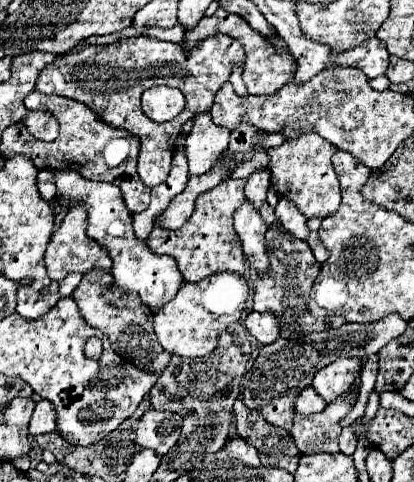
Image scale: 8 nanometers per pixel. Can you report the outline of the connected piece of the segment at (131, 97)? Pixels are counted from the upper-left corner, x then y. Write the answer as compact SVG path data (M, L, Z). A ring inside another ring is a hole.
M225 34L211 36L211 38L203 40L199 44L199 50L191 52L189 58L185 56L185 50L181 50L181 46L177 46L177 44L163 42L163 40L149 38L149 36L137 36L137 38L119 40L119 42L109 44L109 46L87 46L83 52L71 52L67 56L57 58L53 64L49 64L47 68L41 70L35 90L41 92L41 94L59 94L59 96L67 96L71 100L83 102L105 124L109 124L113 128L123 128L129 134L137 136L140 142L137 172L141 176L141 182L145 182L145 186L153 188L157 184L163 184L167 180L167 176L169 176L171 158L173 158L173 152L175 152L175 140L181 134L183 124L187 120L195 118L197 112L207 112L213 106L215 94L221 90L221 86L225 82L229 82L229 76L231 76L233 68L235 66L243 66L243 64L245 64L245 50L241 48L241 42L239 40L233 40L233 38L225 36ZM161 84L179 88L183 92L187 104L185 104L185 110L177 118L173 118L169 122L163 122L163 124L157 124L157 122L149 120L143 114L143 110L141 110L141 94L147 88L161 86Z

